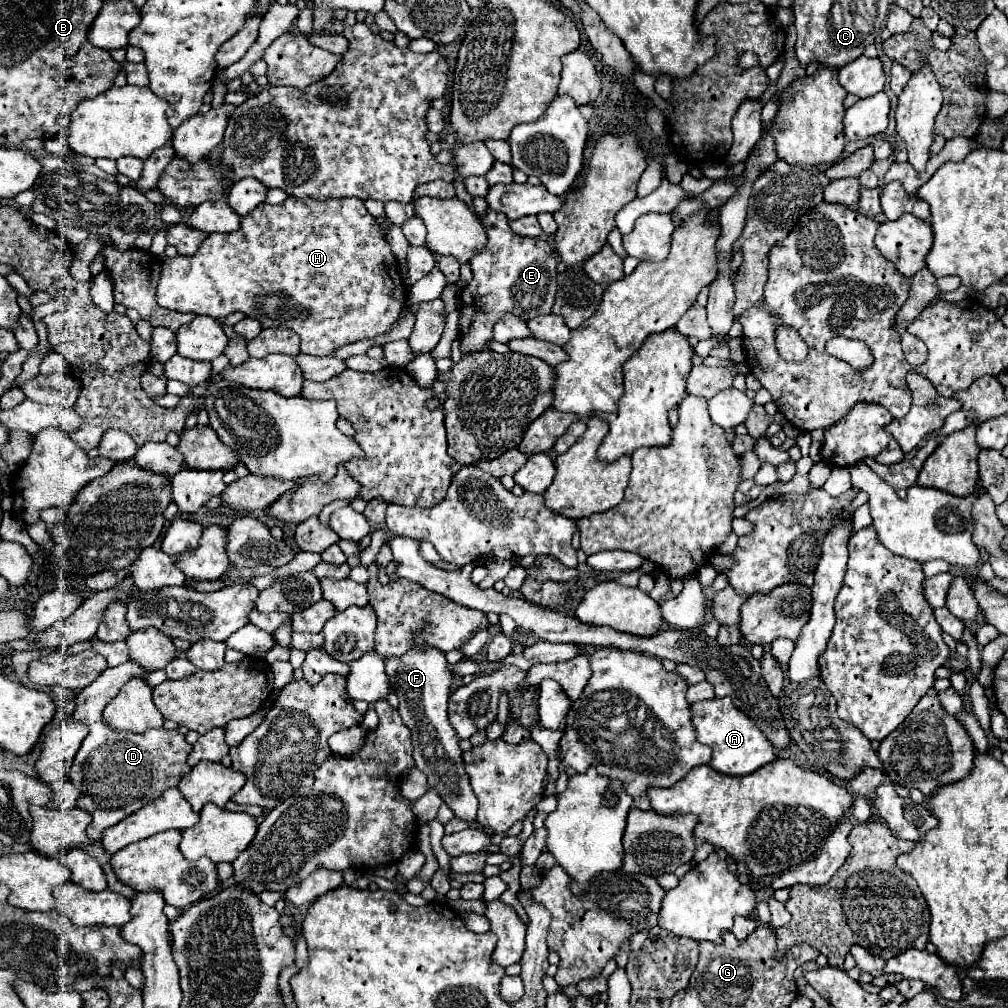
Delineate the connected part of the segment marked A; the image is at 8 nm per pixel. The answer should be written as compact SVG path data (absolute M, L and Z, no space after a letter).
M713 697L707 701L697 701L691 705L693 725L697 733L697 741L709 745L713 749L713 757L709 765L723 775L749 775L759 767L771 763L775 759L775 749L765 739L765 735L751 723L743 711L739 711L729 697Z

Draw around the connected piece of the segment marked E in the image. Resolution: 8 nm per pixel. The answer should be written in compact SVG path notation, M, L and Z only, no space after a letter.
M487 209L481 217L481 223L487 231L487 247L477 253L469 263L473 271L471 281L471 295L461 297L463 309L459 317L459 349L461 355L477 353L489 349L493 339L493 327L505 313L511 313L523 321L535 319L539 313L551 313L555 291L557 291L557 263L559 257L555 255L549 241L537 237L519 237L515 235L509 225L507 217L499 211Z

